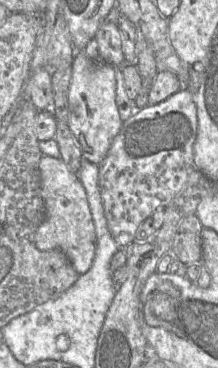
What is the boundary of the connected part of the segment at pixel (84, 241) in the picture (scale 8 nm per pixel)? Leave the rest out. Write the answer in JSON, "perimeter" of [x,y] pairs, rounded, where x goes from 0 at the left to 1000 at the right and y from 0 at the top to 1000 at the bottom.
{"perimeter":[[[193,418],[179,440],[188,524],[206,587],[161,633],[161,668],[179,679],[271,677],[303,690],[349,739],[394,742],[427,712],[440,677],[436,614],[390,514],[353,470],[317,462],[275,427]]]}

